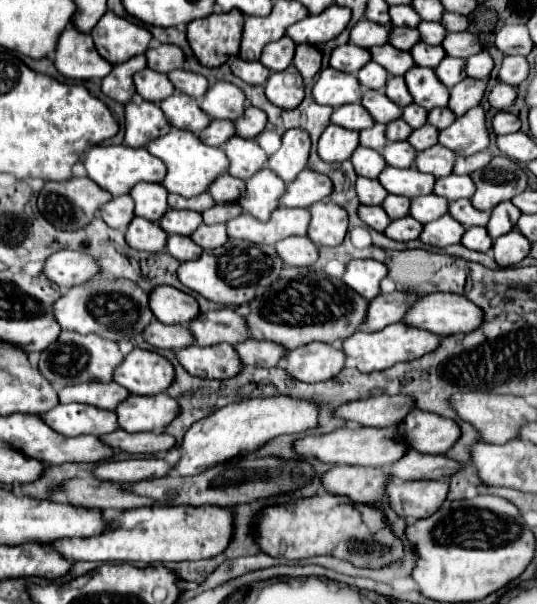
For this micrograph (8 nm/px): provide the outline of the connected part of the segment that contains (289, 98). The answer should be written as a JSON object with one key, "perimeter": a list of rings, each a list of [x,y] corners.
{"perimeter":[[[289,65],[283,71],[271,73],[263,89],[265,89],[267,99],[281,109],[297,107],[305,95],[303,93],[303,79],[293,65]]]}

